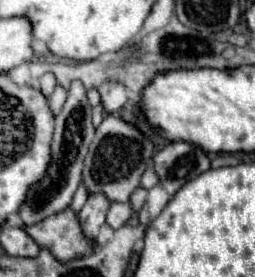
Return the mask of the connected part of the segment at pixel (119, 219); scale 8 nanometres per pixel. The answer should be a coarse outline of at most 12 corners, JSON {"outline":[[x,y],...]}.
{"outline":[[111,203],[107,225],[119,229],[137,213],[131,203]]}

